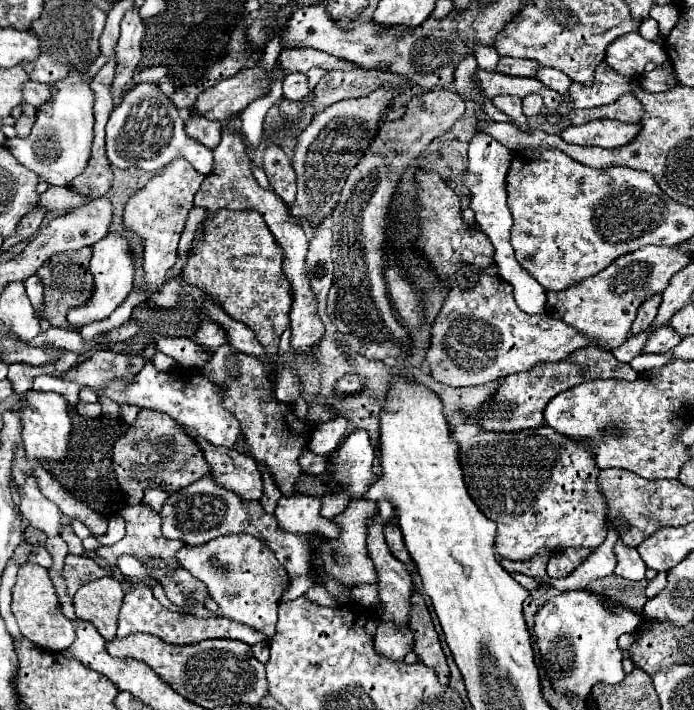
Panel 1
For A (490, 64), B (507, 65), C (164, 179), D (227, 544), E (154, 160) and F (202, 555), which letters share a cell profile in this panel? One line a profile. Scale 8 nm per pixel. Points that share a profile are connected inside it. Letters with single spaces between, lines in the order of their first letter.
A
B
C
D F
E

